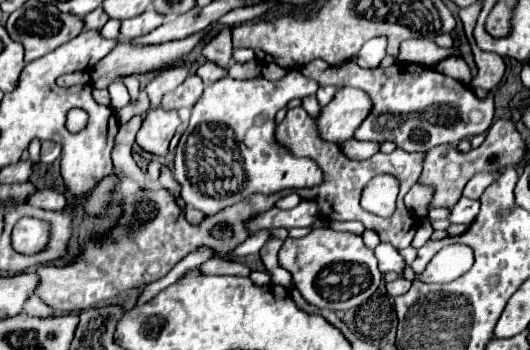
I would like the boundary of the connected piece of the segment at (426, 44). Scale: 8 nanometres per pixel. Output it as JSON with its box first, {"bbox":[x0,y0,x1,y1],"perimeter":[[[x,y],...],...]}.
{"bbox":[396,39,458,67],"perimeter":[[[406,39],[400,43],[400,53],[396,55],[396,61],[430,67],[448,55],[458,55],[458,49],[442,49],[432,39]]]}

